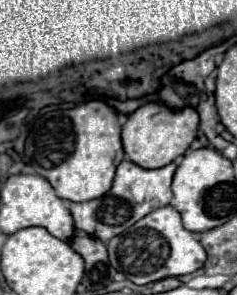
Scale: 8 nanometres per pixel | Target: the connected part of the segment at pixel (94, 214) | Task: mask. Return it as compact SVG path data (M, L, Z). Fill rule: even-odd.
M122 160L112 188L102 198L96 198L90 202L80 202L80 204L74 204L74 202L70 204L70 212L74 216L76 228L84 230L86 234L90 234L102 242L112 240L114 236L122 234L126 228L136 224L140 218L144 218L152 210L158 210L158 208L170 204L170 200L172 200L170 184L172 184L174 172L176 172L176 162L172 162L164 168L158 168L158 170L144 170L130 160Z

